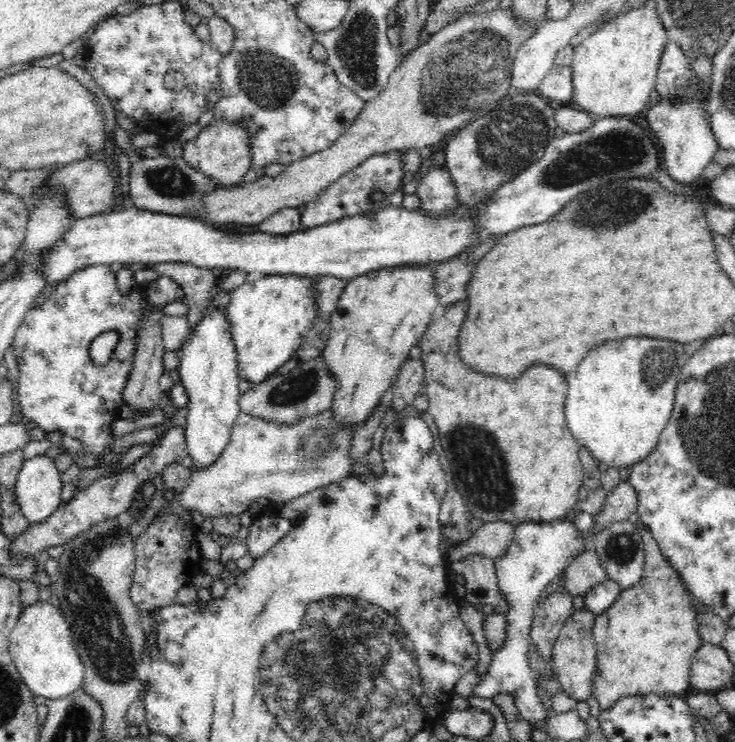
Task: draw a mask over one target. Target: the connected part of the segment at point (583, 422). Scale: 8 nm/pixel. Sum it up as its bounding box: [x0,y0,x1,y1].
[566,338,689,472]

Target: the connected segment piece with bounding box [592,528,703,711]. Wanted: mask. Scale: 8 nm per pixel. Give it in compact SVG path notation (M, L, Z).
M641 528L645 548L643 577L637 585L623 589L621 595L606 612L595 615L593 637L597 646L597 670L592 686L592 696L600 704L602 711L609 710L615 702L629 695L674 695L685 697L691 692L689 675L693 654L703 645L698 632L692 596L687 591L677 570L662 554L655 542L652 531Z

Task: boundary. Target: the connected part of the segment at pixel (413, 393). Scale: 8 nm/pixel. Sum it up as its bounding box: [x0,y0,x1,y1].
[390,358,425,412]

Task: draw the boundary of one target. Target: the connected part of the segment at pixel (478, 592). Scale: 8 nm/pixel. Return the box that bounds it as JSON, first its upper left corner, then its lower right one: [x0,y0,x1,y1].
[450,555,502,610]

